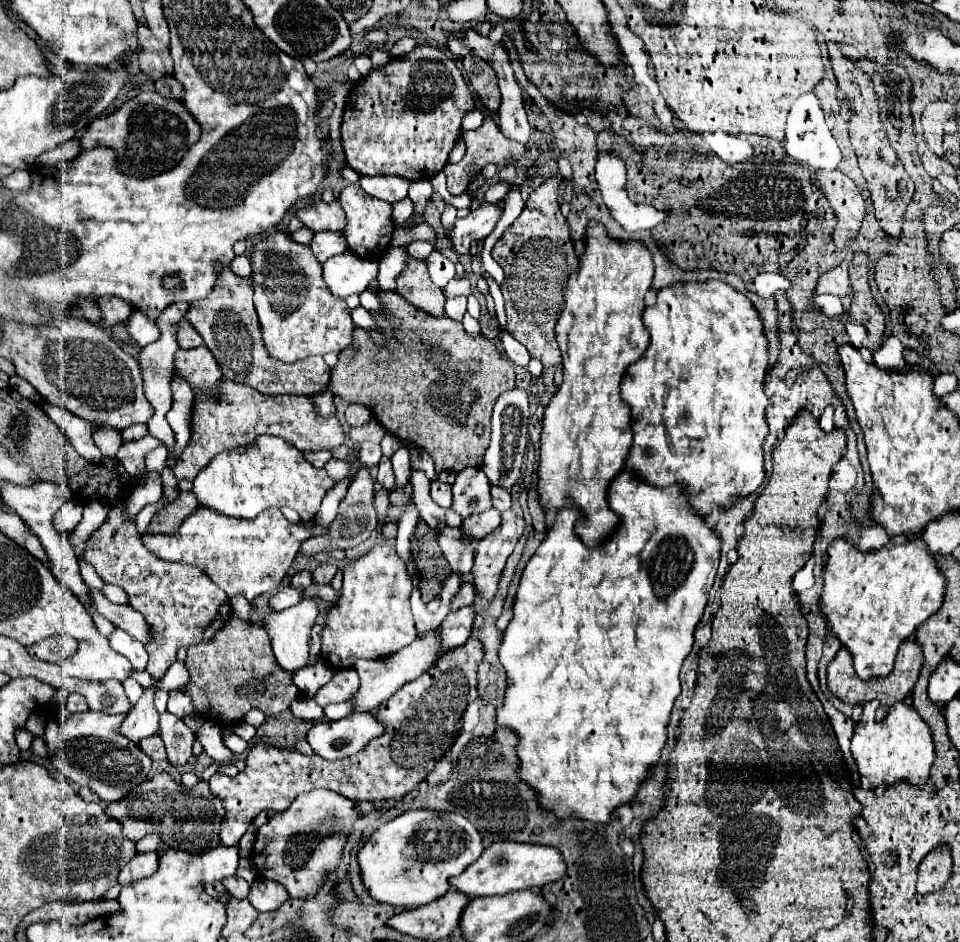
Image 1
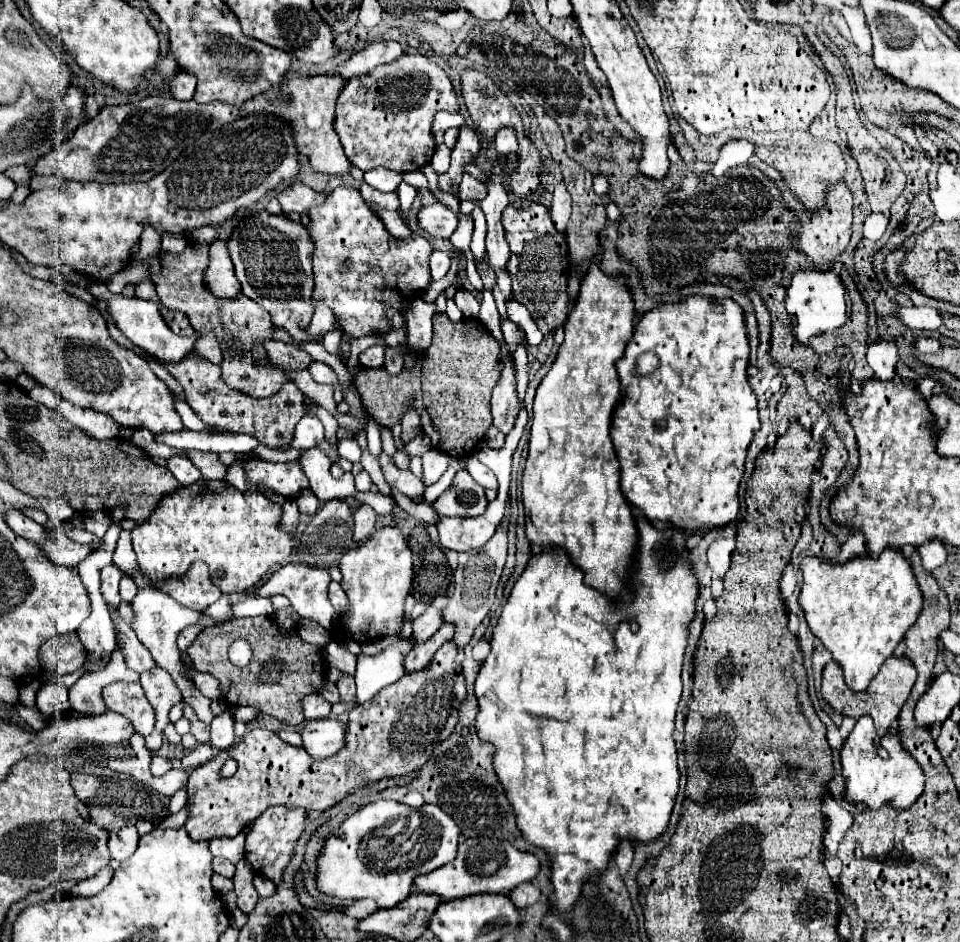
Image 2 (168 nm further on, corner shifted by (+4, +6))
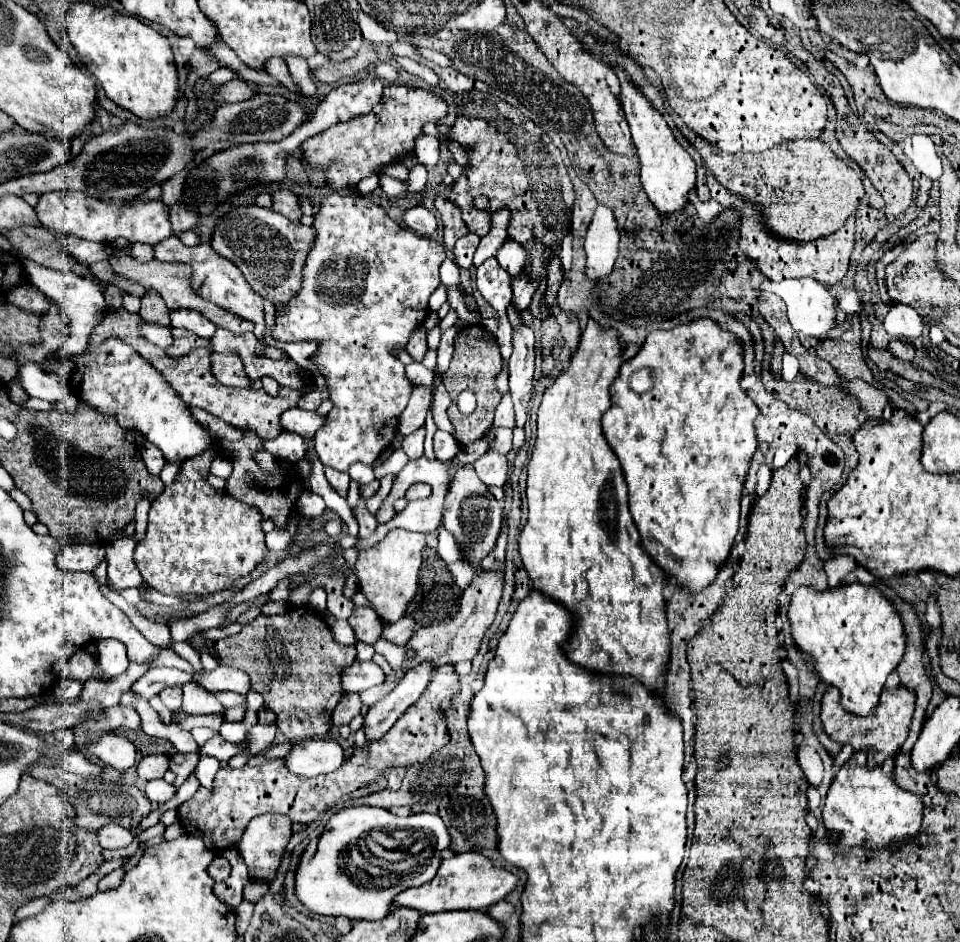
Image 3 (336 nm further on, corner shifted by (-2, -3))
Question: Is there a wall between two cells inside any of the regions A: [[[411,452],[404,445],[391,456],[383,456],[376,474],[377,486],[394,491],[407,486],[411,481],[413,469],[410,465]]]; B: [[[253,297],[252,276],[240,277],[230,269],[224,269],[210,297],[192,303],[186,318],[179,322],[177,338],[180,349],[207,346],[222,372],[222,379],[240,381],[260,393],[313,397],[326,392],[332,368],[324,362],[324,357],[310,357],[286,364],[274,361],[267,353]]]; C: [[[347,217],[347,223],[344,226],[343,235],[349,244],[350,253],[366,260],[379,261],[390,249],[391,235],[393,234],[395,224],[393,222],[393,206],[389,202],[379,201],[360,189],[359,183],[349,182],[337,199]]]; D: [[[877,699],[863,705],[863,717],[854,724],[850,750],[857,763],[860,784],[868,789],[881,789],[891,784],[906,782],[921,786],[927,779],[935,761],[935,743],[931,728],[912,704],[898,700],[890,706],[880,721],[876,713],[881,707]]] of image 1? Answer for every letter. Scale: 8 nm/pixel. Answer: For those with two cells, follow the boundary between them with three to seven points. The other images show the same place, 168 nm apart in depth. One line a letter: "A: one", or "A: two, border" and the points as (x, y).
A: two, border (390, 458), (393, 473), (396, 488)
B: two, border (186, 318), (196, 331), (204, 344)
C: one
D: one

